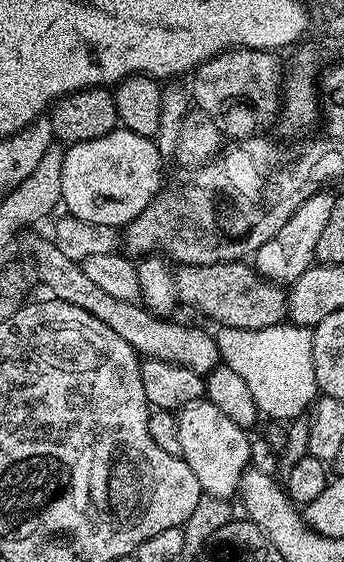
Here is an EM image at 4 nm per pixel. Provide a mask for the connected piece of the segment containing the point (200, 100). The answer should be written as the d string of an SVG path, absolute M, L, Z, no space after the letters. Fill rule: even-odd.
M234 47L231 51L223 51L221 55L210 57L191 72L191 98L195 106L206 112L214 121L214 125L218 125L221 136L232 135L233 140L247 139L250 135L263 132L265 130L263 127L270 126L278 119L282 111L282 84L286 78L285 72L280 72L280 57L275 51Z

